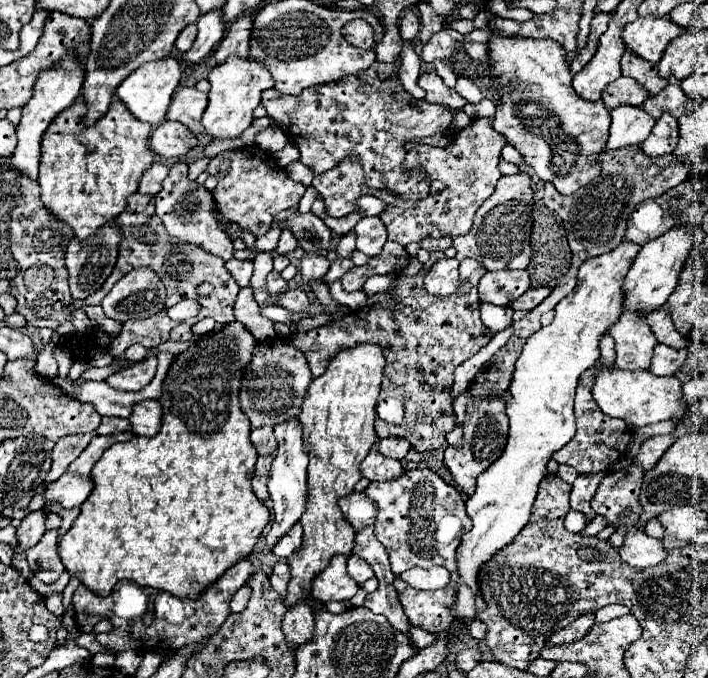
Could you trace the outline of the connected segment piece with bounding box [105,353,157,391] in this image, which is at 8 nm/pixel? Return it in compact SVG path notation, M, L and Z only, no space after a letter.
M157 353L149 355L141 363L133 363L131 367L121 369L119 373L113 373L105 381L115 389L119 387L125 391L139 391L155 377L155 369L157 369Z

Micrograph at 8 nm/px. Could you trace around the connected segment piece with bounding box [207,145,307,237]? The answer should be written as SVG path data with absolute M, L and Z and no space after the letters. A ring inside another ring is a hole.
M249 145L235 151L223 151L211 159L207 165L209 175L219 175L217 187L213 189L213 199L217 209L233 223L249 229L253 235L267 233L275 215L291 205L297 205L305 193L305 185L289 179L287 171L277 165L275 157L257 145ZM225 169L225 175L221 171Z

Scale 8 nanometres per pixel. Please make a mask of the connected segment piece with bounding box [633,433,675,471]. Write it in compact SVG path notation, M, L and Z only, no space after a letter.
M659 435L659 437L651 437L643 443L639 455L633 459L635 465L643 467L643 471L649 471L657 465L657 461L665 455L665 451L675 443L675 435Z

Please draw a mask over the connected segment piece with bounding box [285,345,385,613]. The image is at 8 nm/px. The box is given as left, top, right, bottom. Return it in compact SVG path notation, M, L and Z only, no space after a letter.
M357 345L343 349L331 361L327 371L313 379L309 393L303 401L299 423L303 427L303 445L309 455L307 467L307 507L301 517L303 543L291 555L291 581L287 585L287 605L305 601L313 613L321 607L311 597L311 581L329 565L333 555L351 555L355 529L345 521L339 499L353 493L355 483L361 479L361 461L367 457L377 435L373 429L375 401L381 391L385 357L379 345Z

